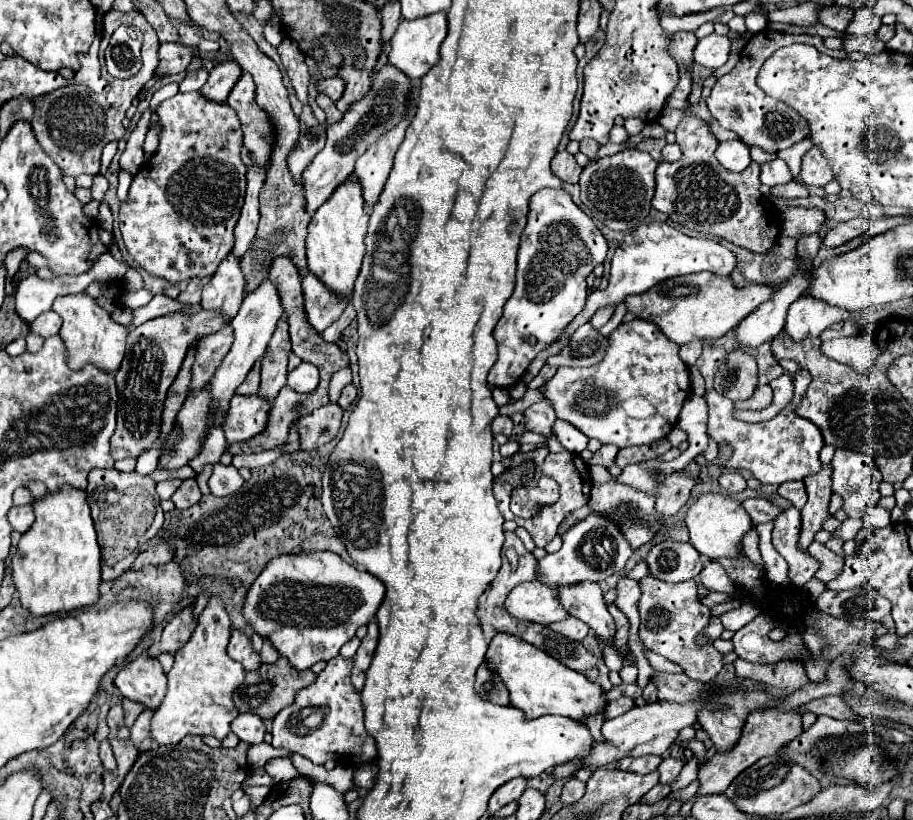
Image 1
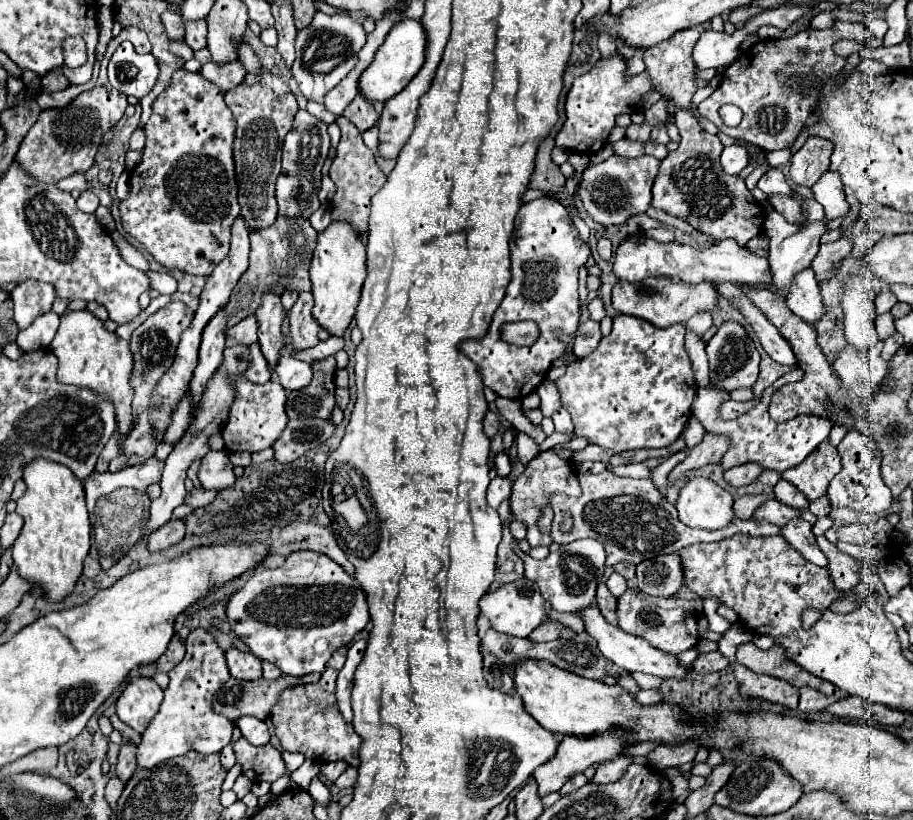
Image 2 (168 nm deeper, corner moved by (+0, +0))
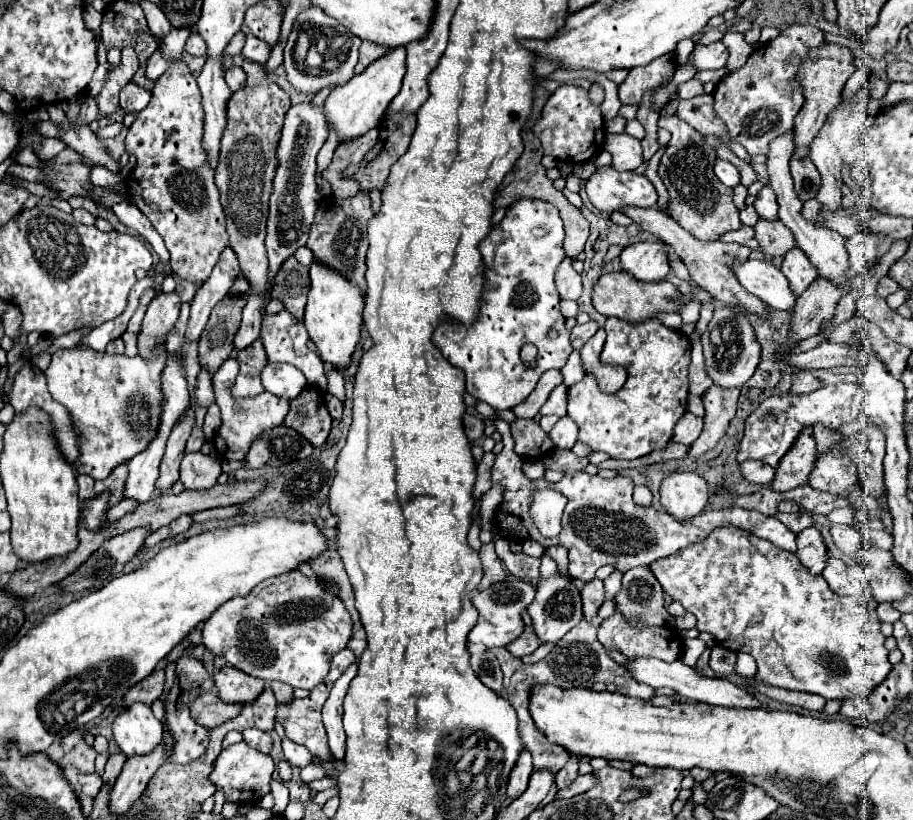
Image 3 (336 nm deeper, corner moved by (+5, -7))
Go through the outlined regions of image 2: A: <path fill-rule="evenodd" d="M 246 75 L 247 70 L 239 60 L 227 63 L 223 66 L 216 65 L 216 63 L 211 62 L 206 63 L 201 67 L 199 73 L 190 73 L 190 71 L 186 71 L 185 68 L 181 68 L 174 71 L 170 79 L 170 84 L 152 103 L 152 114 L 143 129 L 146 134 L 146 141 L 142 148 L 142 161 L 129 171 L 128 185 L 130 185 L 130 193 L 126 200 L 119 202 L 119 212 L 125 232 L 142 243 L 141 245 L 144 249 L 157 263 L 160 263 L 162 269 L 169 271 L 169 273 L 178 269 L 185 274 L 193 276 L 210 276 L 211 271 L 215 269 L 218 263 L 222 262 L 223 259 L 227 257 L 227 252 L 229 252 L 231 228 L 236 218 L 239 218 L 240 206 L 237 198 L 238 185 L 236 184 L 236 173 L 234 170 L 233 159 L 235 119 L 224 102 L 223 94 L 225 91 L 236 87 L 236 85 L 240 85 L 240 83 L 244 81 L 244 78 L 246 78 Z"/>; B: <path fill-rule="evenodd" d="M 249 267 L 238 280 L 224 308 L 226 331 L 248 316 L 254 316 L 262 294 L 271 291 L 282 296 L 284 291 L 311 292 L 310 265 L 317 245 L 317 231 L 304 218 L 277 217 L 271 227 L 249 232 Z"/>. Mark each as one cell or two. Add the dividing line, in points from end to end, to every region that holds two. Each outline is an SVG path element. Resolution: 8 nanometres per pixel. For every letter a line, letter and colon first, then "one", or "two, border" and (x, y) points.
A: two, border (199, 73), (210, 80), (223, 93)
B: one

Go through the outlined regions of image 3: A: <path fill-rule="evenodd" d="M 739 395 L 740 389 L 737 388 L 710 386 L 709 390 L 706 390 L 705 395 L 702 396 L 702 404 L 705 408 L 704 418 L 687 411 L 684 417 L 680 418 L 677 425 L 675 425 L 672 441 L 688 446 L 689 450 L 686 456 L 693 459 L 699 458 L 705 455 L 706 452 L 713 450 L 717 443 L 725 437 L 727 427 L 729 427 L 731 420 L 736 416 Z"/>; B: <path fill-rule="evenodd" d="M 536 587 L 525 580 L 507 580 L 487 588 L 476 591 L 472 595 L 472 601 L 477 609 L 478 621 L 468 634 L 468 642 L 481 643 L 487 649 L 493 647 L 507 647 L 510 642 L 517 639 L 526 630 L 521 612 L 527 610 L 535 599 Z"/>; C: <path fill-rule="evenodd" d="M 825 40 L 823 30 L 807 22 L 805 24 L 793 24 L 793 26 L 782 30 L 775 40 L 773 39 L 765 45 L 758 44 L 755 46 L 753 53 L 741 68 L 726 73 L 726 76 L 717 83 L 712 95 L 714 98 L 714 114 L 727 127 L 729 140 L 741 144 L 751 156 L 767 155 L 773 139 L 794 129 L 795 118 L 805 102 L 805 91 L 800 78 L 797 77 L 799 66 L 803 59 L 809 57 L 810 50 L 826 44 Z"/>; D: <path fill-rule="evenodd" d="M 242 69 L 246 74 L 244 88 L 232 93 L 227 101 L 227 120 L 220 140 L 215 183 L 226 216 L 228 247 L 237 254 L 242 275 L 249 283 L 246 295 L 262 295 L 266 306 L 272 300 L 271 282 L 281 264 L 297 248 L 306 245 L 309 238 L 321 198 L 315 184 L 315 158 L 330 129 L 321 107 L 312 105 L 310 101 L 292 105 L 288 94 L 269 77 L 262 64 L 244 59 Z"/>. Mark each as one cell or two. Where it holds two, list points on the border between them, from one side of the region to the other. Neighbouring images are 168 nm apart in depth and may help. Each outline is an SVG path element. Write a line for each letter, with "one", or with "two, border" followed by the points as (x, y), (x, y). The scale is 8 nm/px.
A: two, border (704, 418), (700, 433), (689, 447)
B: one
C: one
D: two, border (291, 104), (276, 143), (277, 165), (271, 180), (265, 224), (264, 248), (271, 281)

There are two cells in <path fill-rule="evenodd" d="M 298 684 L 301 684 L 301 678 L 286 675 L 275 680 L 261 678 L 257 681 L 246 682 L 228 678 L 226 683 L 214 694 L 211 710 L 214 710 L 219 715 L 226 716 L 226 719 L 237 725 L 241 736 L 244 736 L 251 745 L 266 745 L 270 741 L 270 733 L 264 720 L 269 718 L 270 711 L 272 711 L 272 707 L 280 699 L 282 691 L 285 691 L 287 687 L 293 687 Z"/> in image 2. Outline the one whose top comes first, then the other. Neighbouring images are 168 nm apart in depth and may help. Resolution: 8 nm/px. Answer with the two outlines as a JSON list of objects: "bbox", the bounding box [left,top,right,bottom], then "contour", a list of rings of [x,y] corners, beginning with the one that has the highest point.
[{"bbox":[211,675,301,723],"contour":[[[286,675],[275,680],[261,678],[246,682],[228,678],[214,694],[211,710],[226,716],[233,723],[244,716],[265,720],[269,718],[282,691],[298,684],[301,684],[301,678]]]},{"bbox":[234,716,270,746],"contour":[[[244,716],[234,722],[238,726],[241,736],[254,746],[266,745],[270,741],[269,729],[264,720]]]}]

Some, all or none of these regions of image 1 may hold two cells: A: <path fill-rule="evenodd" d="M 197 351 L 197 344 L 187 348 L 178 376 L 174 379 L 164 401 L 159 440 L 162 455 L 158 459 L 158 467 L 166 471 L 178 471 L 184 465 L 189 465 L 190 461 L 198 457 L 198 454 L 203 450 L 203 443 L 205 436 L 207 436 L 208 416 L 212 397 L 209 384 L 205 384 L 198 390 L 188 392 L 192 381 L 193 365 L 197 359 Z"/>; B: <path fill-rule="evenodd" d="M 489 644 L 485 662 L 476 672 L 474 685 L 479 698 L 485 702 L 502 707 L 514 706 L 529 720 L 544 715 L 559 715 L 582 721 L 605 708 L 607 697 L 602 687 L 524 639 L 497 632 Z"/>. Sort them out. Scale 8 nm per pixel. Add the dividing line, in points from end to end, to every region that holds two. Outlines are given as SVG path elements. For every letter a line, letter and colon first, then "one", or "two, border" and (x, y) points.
A: two, border (188, 392), (173, 418), (171, 428), (159, 443)
B: two, border (485, 662), (497, 674), (505, 686), (510, 704)

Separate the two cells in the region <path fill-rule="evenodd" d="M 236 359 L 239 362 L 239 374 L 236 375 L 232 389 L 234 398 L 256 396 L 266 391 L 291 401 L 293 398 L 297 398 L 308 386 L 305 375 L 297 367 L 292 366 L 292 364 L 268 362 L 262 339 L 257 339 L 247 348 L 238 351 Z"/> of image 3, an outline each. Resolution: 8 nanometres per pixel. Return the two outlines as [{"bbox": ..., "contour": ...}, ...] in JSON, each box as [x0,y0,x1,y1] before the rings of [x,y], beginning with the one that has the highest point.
[{"bbox":[232,339,268,398],"contour":[[[262,339],[238,351],[239,374],[232,389],[234,398],[243,398],[262,394],[264,389],[260,382],[260,374],[268,363]]]},{"bbox":[260,362,308,401],"contour":[[[268,362],[260,374],[264,391],[291,401],[297,398],[308,382],[305,375],[292,364]]]}]

